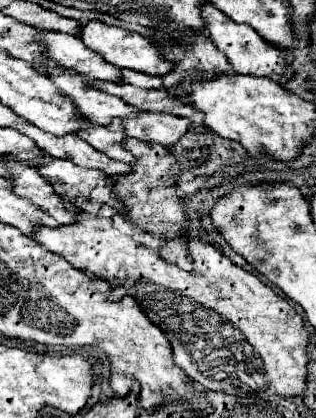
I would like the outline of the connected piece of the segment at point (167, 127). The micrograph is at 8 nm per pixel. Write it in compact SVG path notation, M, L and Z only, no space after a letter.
M141 112L135 118L121 120L121 126L129 138L163 146L177 142L189 130L189 124L191 122L187 118L161 112Z

